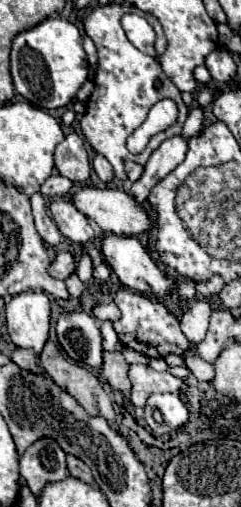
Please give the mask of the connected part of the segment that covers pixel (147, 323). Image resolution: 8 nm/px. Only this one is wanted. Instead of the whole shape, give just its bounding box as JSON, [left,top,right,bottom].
[115,289,187,357]

